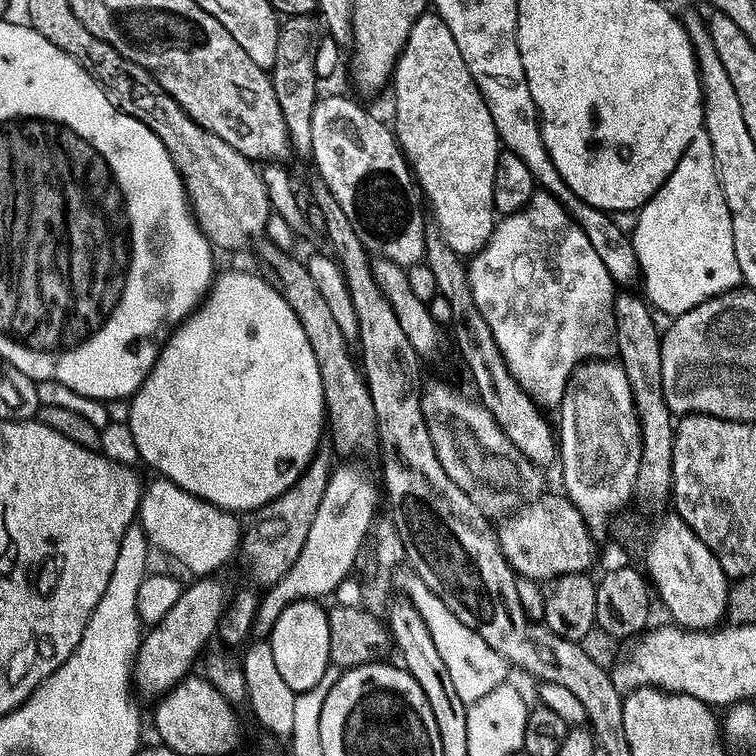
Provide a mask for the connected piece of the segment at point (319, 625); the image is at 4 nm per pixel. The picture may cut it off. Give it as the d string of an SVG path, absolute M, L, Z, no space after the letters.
M313 599L296 600L288 604L268 633L275 665L286 685L294 693L310 690L331 665L328 613L327 609L319 604L319 601Z

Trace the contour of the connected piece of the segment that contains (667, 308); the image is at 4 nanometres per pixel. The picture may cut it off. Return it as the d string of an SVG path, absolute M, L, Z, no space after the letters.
M700 131L690 141L690 146L686 146L670 178L666 178L664 185L639 208L634 219L636 229L631 229L630 235L640 267L639 279L642 284L644 280L643 295L647 303L657 313L665 312L668 318L675 318L686 310L694 310L694 306L710 298L741 287L738 258L734 258L730 210L726 206L726 198L722 194L722 186L714 166L714 150L710 146L710 138L704 131Z

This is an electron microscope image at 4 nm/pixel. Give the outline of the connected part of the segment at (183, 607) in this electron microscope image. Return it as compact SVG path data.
M196 578L191 582L193 584L189 588L187 585L181 591L178 602L170 606L166 618L151 625L143 633L134 661L134 688L137 693L159 698L170 691L178 681L193 671L192 663L196 655L198 660L209 647L208 639L216 636L216 626L226 607L224 588L216 578Z

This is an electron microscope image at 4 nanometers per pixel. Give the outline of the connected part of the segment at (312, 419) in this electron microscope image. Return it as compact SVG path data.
M224 272L213 279L208 295L200 301L200 307L171 329L150 374L140 383L140 389L132 393L130 403L132 405L128 408L126 423L130 434L134 434L135 455L140 455L163 479L174 482L199 500L210 502L233 514L251 514L286 491L304 473L304 467L312 461L312 455L317 448L321 447L320 435L325 435L326 432L322 378L318 362L314 358L314 350L310 350L306 330L302 330L302 322L298 322L286 298L282 298L282 294L278 294L278 290L274 290L263 275L256 273L255 276L252 272Z

